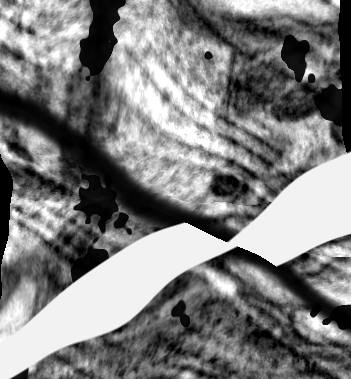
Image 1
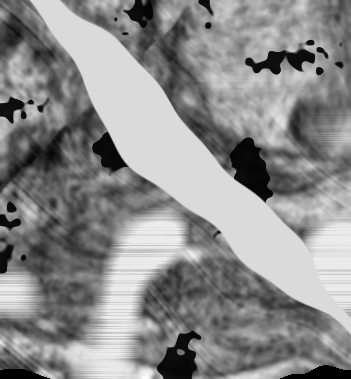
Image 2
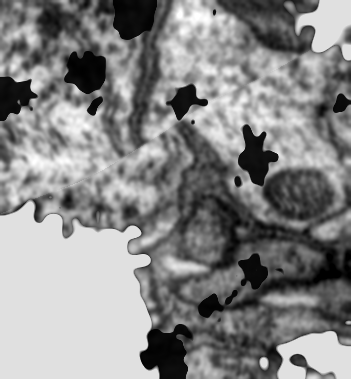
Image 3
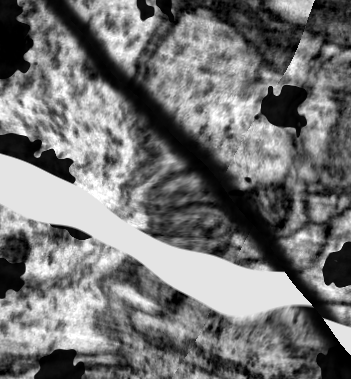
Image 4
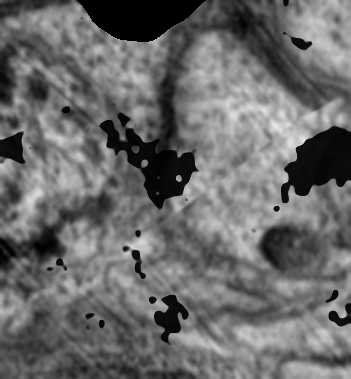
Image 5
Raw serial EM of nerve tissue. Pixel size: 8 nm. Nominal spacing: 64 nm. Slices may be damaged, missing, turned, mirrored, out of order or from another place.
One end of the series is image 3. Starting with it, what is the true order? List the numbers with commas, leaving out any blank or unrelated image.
3, 4, 5, 2, 1

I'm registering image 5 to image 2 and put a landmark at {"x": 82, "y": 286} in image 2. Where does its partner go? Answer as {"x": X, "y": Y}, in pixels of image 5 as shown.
{"x": 72, "y": 356}

